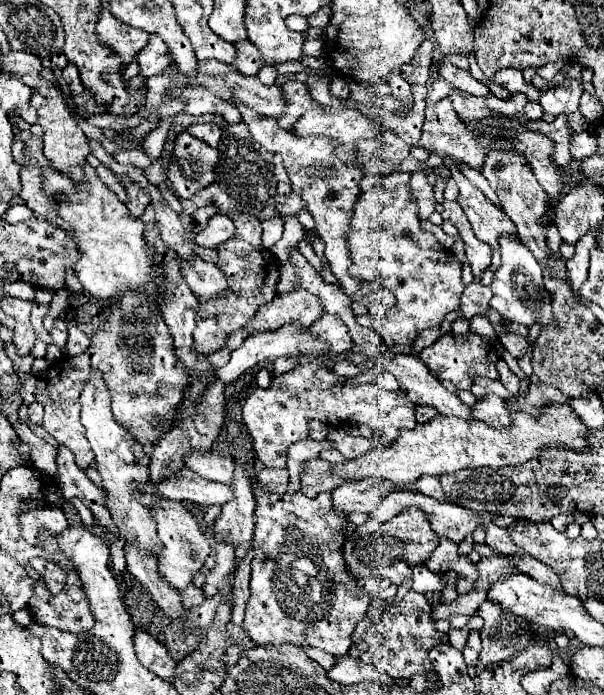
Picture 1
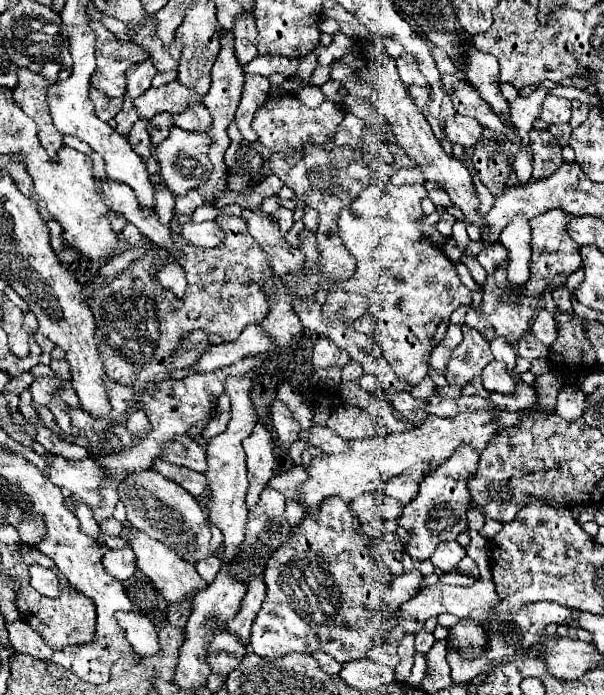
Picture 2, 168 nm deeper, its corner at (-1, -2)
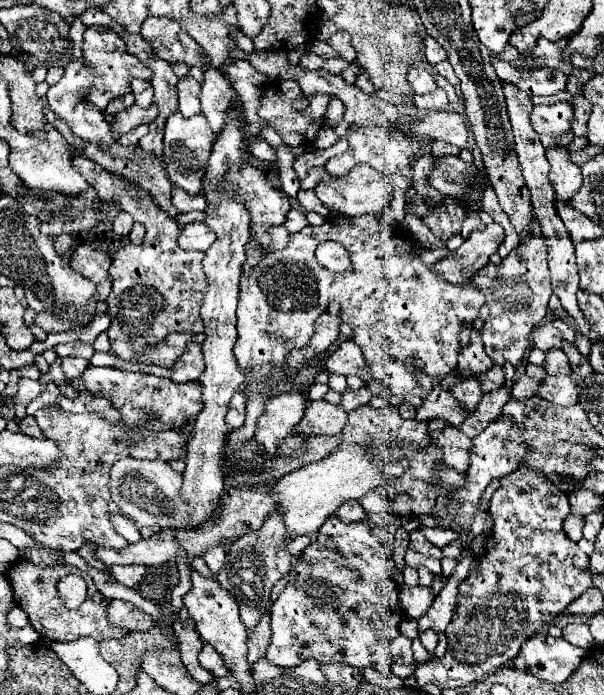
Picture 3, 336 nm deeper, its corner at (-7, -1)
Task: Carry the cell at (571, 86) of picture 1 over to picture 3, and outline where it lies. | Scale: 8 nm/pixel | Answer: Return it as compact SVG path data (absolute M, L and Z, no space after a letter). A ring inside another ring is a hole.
M557 102L551 106L535 106L531 112L531 124L537 134L561 136L571 130L575 110L569 102Z

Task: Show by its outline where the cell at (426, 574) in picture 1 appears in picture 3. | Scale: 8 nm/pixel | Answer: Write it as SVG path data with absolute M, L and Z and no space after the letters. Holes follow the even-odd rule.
M331 516L317 538L301 552L297 564L287 574L289 582L279 598L271 606L271 644L265 658L283 668L299 666L301 662L315 658L317 662L343 662L351 668L371 666L383 674L391 672L391 640L399 636L399 624L403 612L399 608L399 584L389 572L391 548L385 546L371 530L367 522L343 522L339 516Z

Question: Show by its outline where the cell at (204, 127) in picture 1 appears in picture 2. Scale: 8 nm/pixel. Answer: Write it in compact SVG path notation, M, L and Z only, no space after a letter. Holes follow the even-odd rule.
M193 103L189 111L183 111L183 115L173 115L173 121L177 127L185 131L205 131L207 133L211 125L211 115L203 103Z

